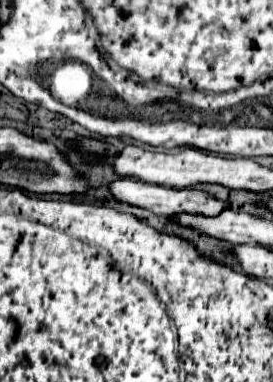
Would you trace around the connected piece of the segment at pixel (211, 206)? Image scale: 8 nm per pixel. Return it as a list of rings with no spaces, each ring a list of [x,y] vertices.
[[[117,178],[113,182],[107,184],[109,192],[113,194],[115,200],[137,206],[137,208],[145,208],[153,214],[161,214],[161,216],[173,216],[177,212],[191,212],[191,214],[205,214],[205,216],[215,216],[219,212],[223,212],[227,206],[221,200],[215,200],[213,196],[195,190],[195,188],[167,188],[167,186],[155,186],[155,184],[147,184],[141,180],[131,180],[131,178]]]

